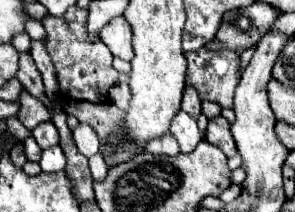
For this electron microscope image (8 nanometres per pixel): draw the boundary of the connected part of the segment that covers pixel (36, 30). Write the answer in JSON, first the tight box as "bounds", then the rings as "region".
{"bounds":[24,16,44,40],"region":[[[28,16],[28,20],[24,18],[24,24],[26,24],[26,32],[28,32],[30,38],[34,38],[34,40],[44,40],[44,28],[42,28],[40,20]]]}

